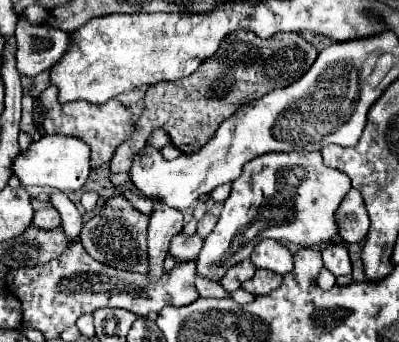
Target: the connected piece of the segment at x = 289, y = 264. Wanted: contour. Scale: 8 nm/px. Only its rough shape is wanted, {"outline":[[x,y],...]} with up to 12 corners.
{"outline":[[275,240],[259,242],[249,260],[277,274],[293,270],[293,254]]}

